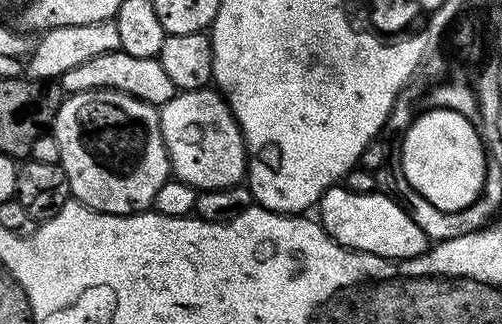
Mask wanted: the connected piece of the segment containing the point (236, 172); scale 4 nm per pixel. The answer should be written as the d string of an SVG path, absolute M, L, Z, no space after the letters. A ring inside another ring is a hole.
M201 88L199 91L178 91L165 104L160 105L160 133L168 151L172 175L198 191L225 189L241 184L248 171L248 149L242 138L241 128L229 108L229 104L216 89Z

